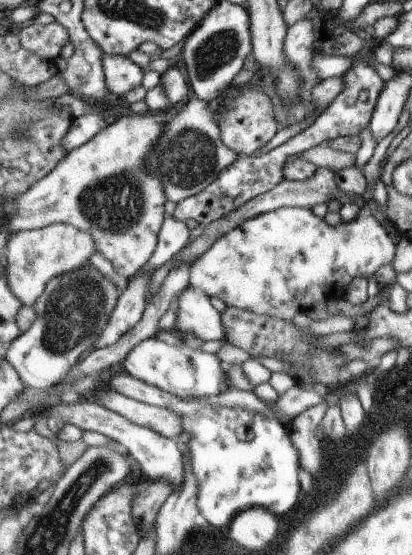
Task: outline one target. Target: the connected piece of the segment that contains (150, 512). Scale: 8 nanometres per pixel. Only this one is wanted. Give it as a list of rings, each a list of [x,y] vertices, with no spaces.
[[[147,479],[140,483],[138,495],[134,499],[134,523],[138,525],[140,537],[152,528],[157,521],[158,513],[162,505],[168,501],[168,497],[174,494],[174,487],[168,481],[152,481]]]

